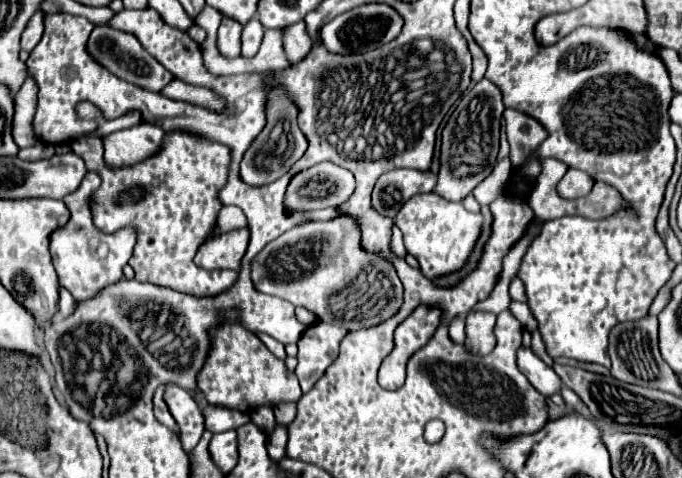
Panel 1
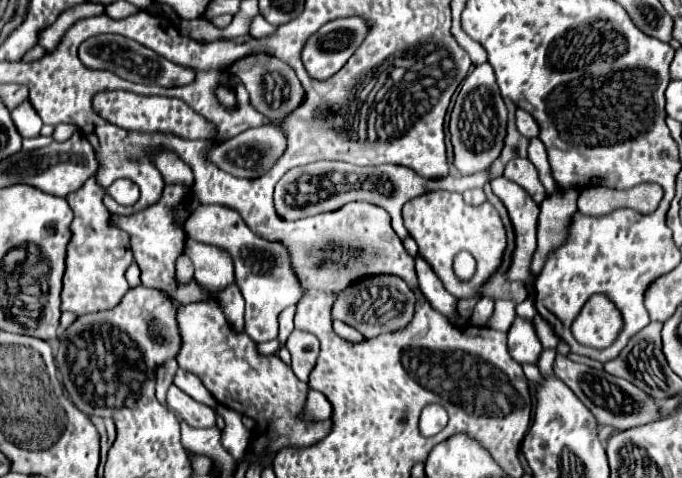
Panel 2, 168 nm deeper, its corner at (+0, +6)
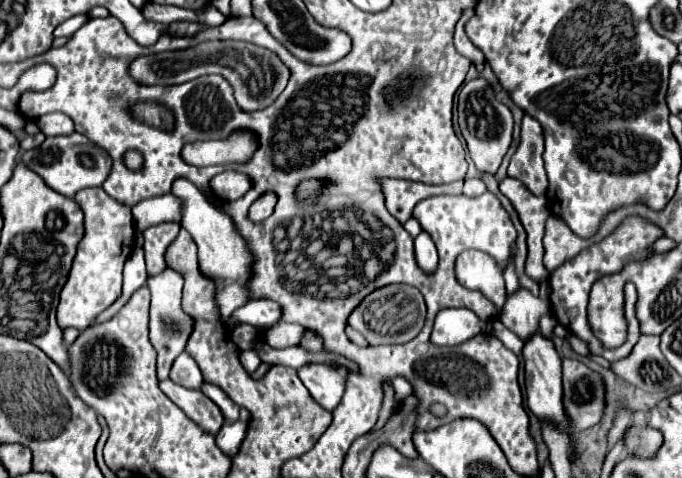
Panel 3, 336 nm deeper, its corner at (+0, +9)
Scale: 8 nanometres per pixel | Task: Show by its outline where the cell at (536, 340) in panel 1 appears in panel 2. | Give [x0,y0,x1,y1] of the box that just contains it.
[533,314,559,348]

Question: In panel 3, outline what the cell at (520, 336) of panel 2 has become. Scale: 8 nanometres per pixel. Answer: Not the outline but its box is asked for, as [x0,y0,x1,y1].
[499,287,549,341]

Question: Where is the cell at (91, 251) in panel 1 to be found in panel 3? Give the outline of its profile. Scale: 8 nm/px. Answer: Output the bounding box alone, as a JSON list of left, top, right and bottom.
[57,187,135,331]

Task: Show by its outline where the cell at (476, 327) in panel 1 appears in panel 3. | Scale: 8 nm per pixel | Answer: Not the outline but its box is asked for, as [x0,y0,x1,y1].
[457,251,505,309]

